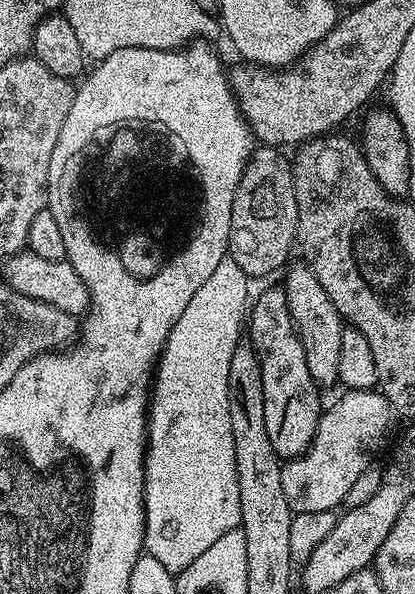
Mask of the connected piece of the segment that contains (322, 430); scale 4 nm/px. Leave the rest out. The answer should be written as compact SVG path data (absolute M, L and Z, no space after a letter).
M351 389L345 390L342 393L342 397L334 402L329 408L328 406L323 410L323 413L320 416L319 425L316 428L315 438L311 443L311 447L305 452L302 456L291 458L287 460L282 466L282 483L283 490L286 493L287 502L290 503L290 507L293 511L293 514L302 513L305 514L311 511L326 511L326 510L335 510L339 508L346 497L349 494L350 488L354 487L354 482L357 480L366 469L371 468L371 461L384 447L388 441L388 437L392 433L394 427L394 419L396 420L396 412L392 408L392 405L384 397L384 394L379 390L369 390L369 389Z

